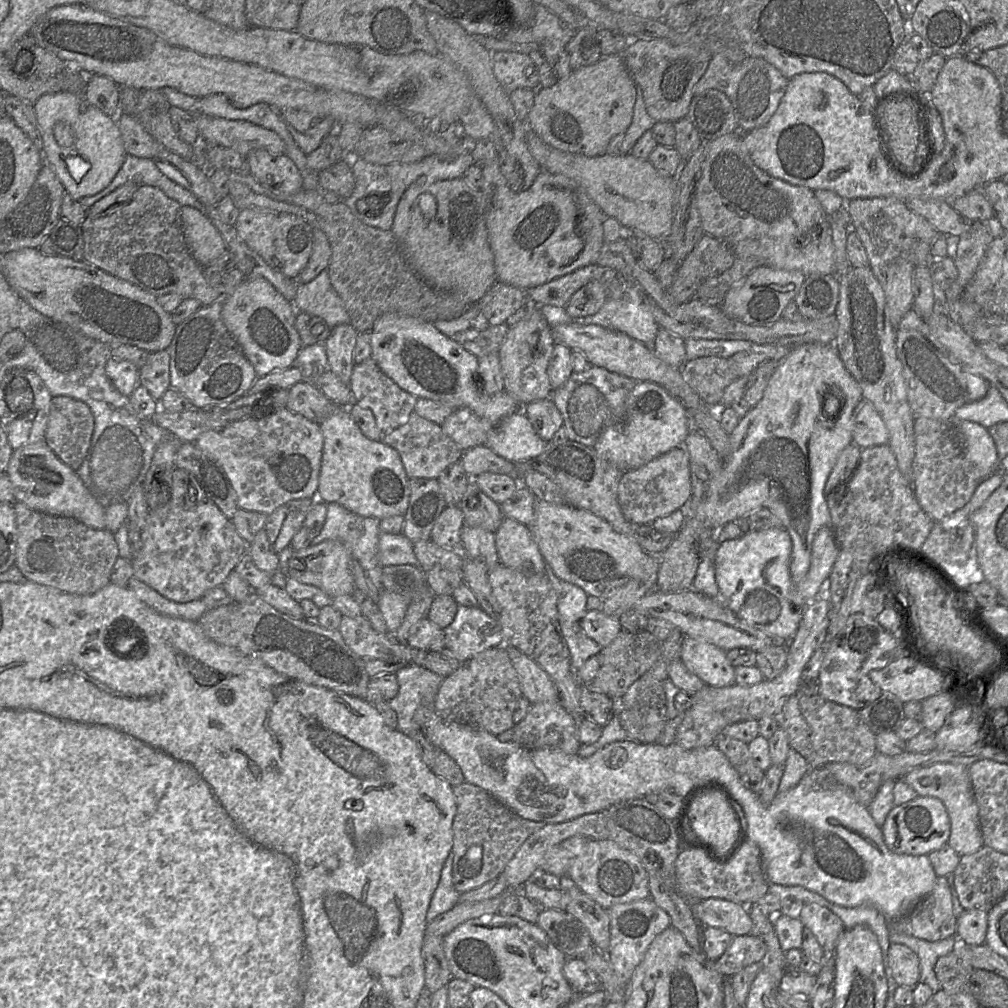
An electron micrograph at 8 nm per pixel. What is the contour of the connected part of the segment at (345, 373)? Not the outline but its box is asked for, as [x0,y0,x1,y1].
[325,324,358,386]

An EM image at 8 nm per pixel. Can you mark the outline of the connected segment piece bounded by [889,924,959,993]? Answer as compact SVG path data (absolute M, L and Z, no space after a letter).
M890 928L889 939L892 943L904 944L914 951L920 960L920 981L927 984L936 993L941 989L941 984L935 974L935 964L937 960L949 954L959 939L957 936L951 936L938 941L927 941L906 934L903 931L897 931Z

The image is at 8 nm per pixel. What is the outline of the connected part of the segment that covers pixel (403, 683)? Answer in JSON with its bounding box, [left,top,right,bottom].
[385,664,443,737]

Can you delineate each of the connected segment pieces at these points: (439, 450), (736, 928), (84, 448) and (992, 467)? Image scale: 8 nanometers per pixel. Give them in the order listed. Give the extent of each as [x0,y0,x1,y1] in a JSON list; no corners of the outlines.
[[382,411,463,479],[693,898,752,936],[45,396,94,471],[954,421,999,481]]

